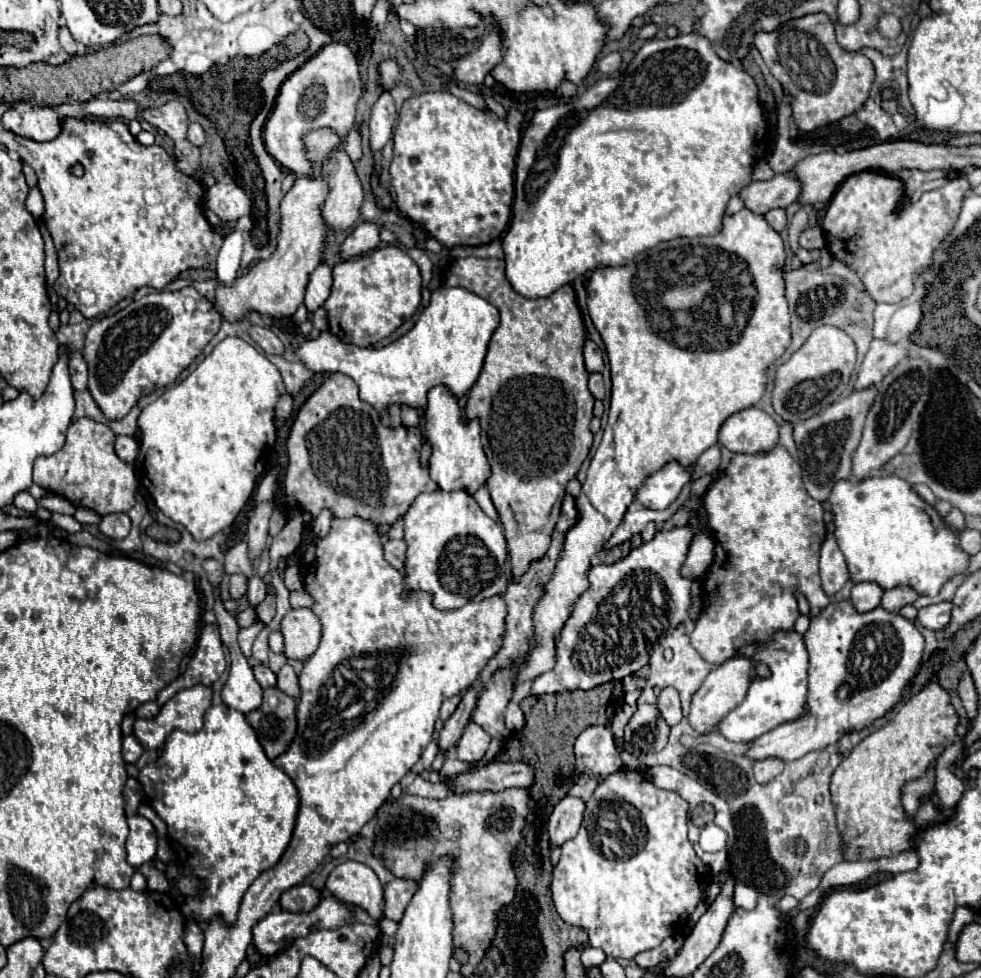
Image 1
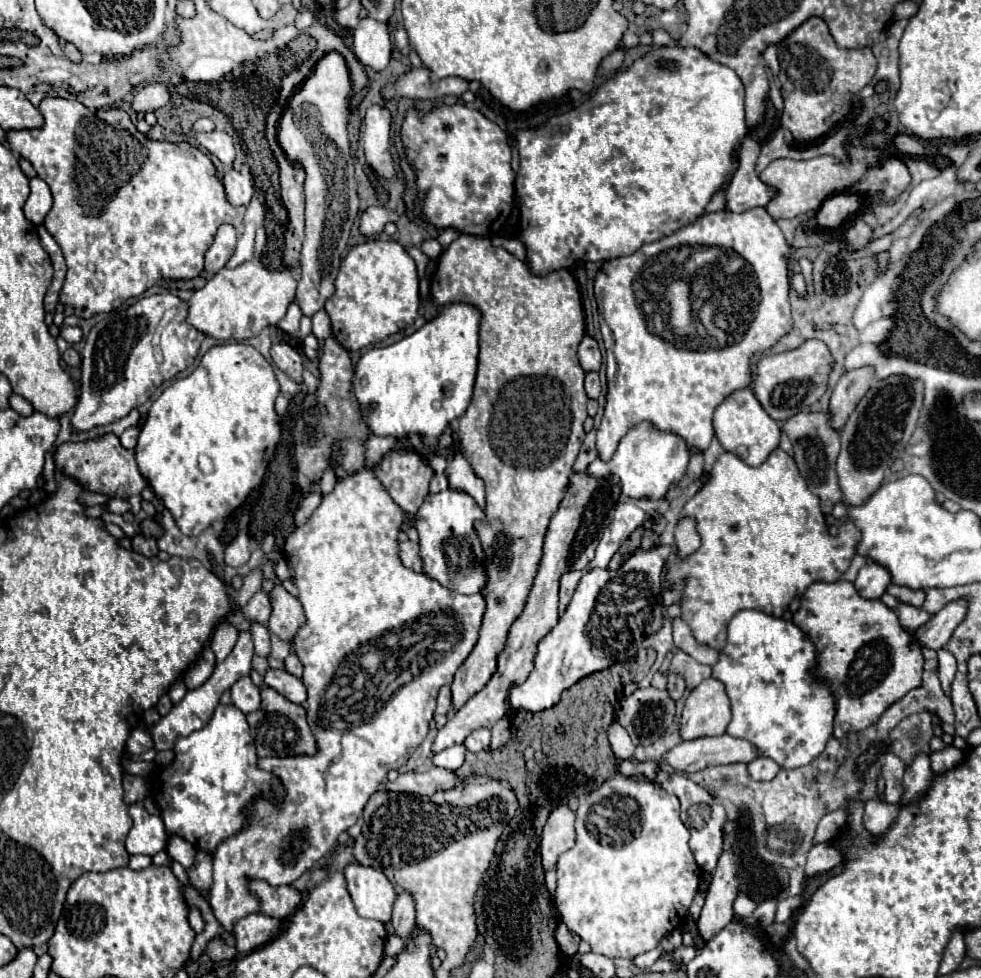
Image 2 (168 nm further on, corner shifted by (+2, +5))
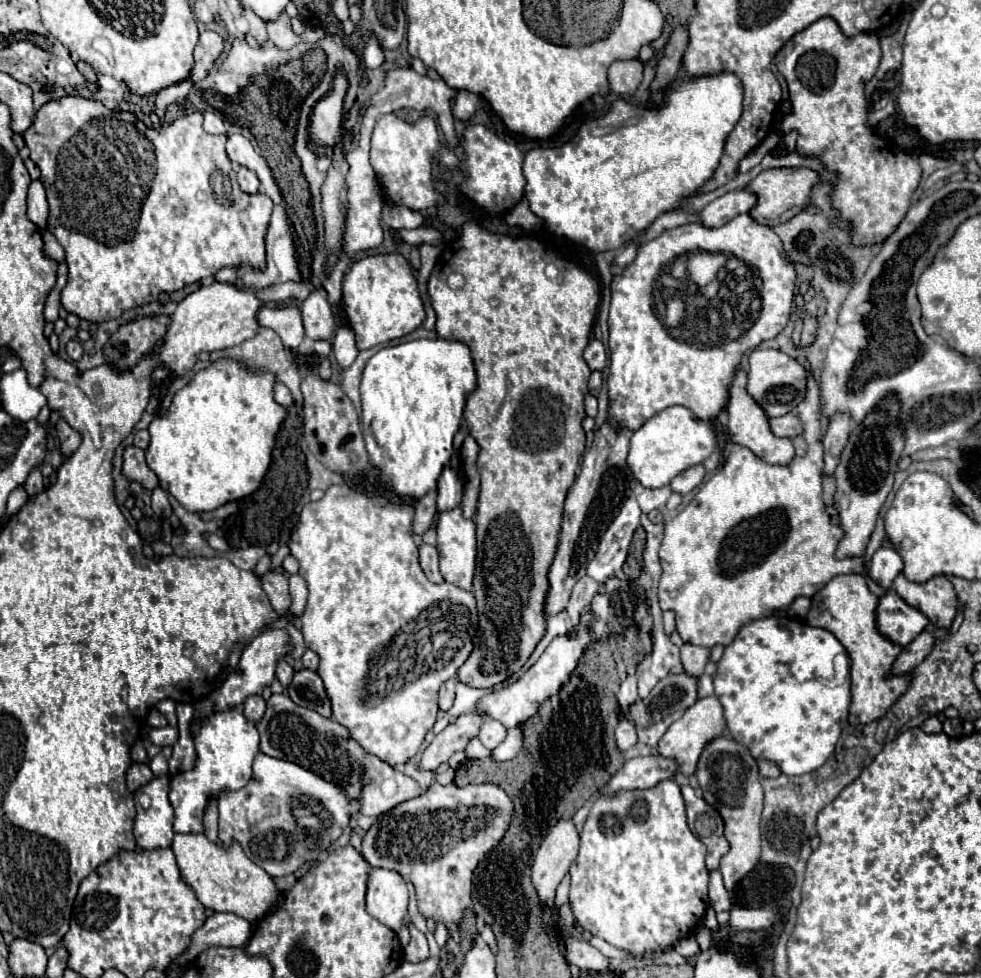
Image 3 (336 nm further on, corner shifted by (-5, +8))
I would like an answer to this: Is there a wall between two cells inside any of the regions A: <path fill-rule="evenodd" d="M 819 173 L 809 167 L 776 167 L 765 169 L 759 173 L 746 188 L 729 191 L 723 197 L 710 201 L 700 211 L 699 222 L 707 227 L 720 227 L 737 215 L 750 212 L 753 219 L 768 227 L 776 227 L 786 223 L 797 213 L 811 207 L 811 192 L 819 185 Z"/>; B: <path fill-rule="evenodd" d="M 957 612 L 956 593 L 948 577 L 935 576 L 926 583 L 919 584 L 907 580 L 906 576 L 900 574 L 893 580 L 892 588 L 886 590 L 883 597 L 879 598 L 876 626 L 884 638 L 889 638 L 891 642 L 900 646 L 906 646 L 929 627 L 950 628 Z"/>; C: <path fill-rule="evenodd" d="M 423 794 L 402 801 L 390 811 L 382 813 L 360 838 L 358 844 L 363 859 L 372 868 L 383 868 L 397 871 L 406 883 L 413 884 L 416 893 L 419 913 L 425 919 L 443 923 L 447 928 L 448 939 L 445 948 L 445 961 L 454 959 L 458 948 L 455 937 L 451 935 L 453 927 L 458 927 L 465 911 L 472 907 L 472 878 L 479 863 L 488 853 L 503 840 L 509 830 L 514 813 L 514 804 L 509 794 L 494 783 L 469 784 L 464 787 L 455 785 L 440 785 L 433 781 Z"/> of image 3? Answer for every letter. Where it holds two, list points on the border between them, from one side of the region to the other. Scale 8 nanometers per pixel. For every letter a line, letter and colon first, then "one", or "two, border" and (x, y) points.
A: two, border (746, 189), (756, 196), (756, 203), (750, 211)
B: two, border (891, 589), (908, 604), (917, 608), (928, 619), (931, 626)
C: one

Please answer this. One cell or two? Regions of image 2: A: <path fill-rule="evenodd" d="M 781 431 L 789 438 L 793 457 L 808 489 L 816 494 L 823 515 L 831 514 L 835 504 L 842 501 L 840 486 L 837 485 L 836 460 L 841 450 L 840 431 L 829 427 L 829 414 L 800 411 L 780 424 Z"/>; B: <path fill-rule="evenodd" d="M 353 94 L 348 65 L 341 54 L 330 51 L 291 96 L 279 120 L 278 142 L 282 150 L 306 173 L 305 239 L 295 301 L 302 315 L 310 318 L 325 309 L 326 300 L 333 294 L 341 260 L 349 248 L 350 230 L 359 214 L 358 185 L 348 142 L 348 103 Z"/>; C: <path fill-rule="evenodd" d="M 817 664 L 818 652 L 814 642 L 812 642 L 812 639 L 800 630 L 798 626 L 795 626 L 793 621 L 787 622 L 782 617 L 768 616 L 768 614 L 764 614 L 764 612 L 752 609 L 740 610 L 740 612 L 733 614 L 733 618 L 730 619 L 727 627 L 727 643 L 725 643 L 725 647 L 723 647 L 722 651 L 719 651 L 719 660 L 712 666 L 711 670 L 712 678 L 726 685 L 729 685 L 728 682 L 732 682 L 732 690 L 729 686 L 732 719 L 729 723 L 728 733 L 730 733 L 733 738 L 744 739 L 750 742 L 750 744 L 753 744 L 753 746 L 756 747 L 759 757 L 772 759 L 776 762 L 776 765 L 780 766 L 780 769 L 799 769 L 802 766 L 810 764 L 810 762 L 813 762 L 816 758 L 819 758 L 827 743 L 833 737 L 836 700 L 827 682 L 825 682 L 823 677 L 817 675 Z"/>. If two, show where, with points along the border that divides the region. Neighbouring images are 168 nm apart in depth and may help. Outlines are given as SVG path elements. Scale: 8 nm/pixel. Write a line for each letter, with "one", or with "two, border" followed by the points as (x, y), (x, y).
A: one
B: one
C: one

